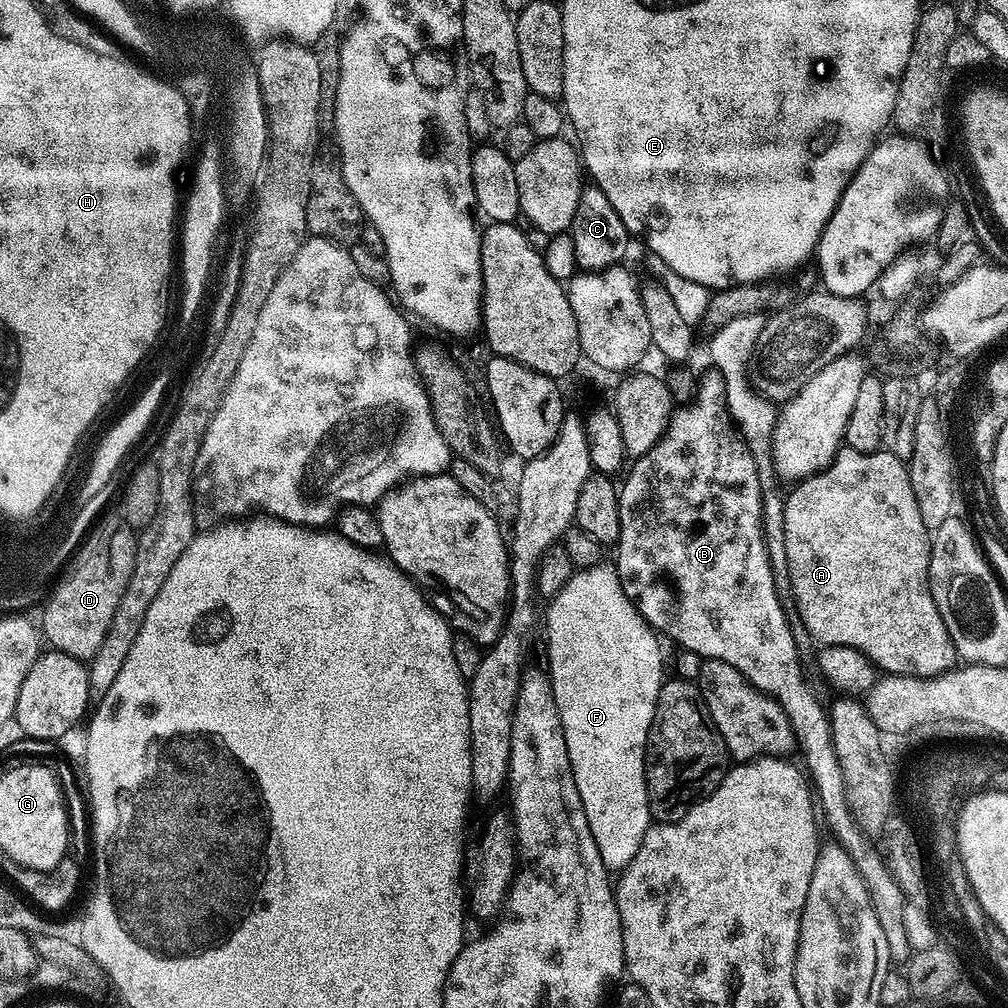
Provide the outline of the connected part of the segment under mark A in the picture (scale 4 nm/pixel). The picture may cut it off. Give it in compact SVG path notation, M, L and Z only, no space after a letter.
M844 446L827 468L799 481L793 488L796 489L784 500L784 560L788 563L788 584L792 587L792 600L796 603L796 612L800 615L805 630L814 639L821 640L819 642L821 645L837 644L854 648L861 655L868 657L872 664L884 674L929 678L941 676L949 671L958 660L956 647L946 630L946 622L942 622L942 614L938 614L938 606L930 590L928 571L932 538L926 522L922 522L922 514L918 514L918 498L914 498L914 486L910 486L907 463L887 450L859 452Z

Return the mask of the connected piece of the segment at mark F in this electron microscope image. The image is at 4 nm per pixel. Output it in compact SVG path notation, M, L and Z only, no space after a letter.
M601 562L592 568L581 568L573 571L572 576L558 590L558 594L547 601L548 604L548 664L546 671L552 677L554 702L558 706L558 714L562 722L562 730L566 738L566 750L570 754L570 766L574 774L574 786L578 786L578 798L582 798L582 810L586 810L586 822L590 822L590 834L594 834L594 842L598 842L598 854L602 854L602 862L609 870L623 870L638 854L638 846L642 846L642 838L653 823L648 809L648 791L644 777L644 747L648 745L648 731L652 728L654 710L658 702L660 688L664 685L666 673L664 663L666 657L658 652L658 638L651 624L630 602L626 590L622 590L622 582L618 578L615 567L611 563Z

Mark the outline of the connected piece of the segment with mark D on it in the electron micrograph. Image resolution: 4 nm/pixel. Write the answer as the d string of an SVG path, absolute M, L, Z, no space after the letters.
M120 514L104 516L91 525L46 600L42 636L55 651L85 662L98 654L98 646L102 646L106 630L110 630L114 610L118 610L118 602L122 602L122 594L130 586L137 539L137 529Z

